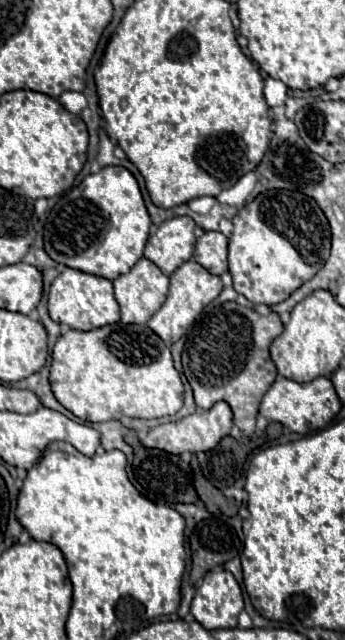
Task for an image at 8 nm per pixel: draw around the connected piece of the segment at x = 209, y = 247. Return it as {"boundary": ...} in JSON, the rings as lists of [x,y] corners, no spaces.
{"boundary":[[[205,232],[197,238],[193,260],[215,276],[227,270],[227,238],[221,232]]]}

